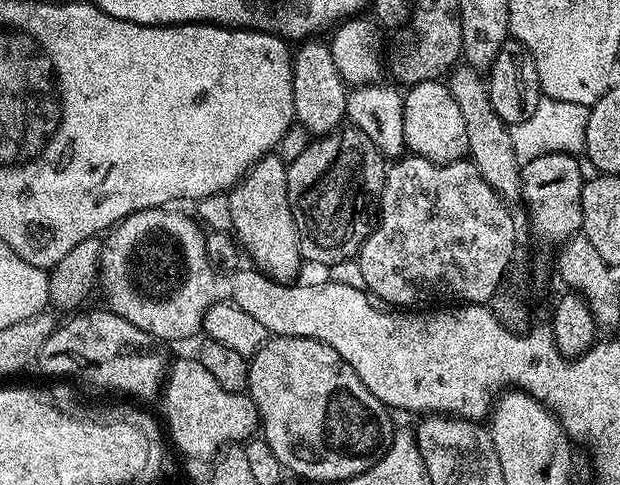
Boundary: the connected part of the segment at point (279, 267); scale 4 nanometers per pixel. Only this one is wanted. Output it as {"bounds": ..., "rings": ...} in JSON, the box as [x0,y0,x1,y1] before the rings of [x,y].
{"bounds":[228,154,305,281],"rings":[[[278,154],[264,155],[251,170],[231,188],[228,194],[232,218],[230,230],[242,250],[255,258],[254,266],[264,275],[280,281],[291,281],[305,263],[299,248],[299,230],[287,196],[287,164]]]}

